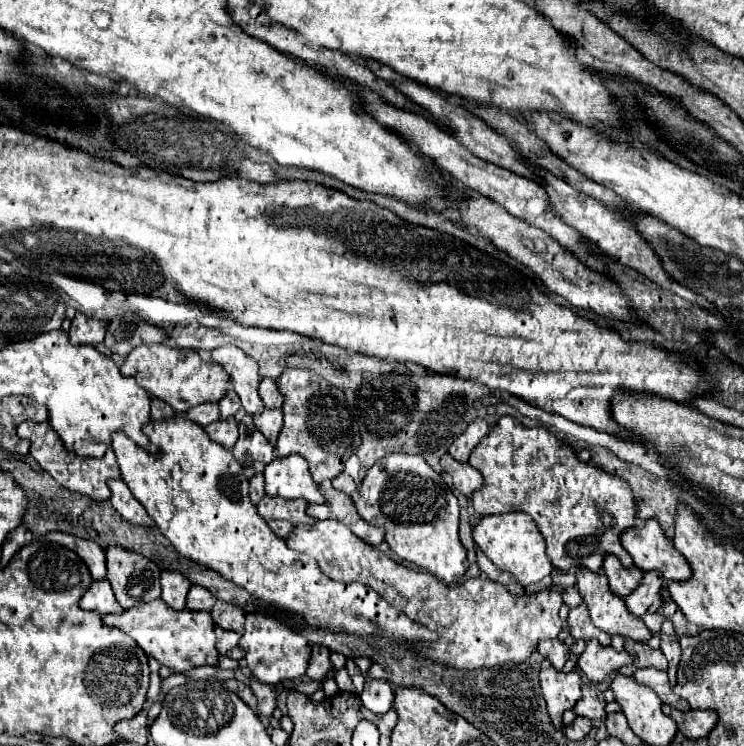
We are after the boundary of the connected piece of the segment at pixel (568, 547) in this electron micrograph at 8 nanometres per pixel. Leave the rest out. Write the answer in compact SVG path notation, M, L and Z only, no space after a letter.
M505 415L489 431L489 435L479 441L479 447L471 451L469 463L475 469L479 469L485 479L483 485L471 497L473 509L479 515L509 513L509 511L529 513L535 519L541 535L545 537L547 555L557 569L567 571L571 567L583 565L589 571L599 571L605 553L617 555L625 567L633 565L633 559L619 543L621 531L635 523L635 505L633 505L633 493L629 489L629 483L617 475L603 471L591 461L581 461L569 443L561 441L545 427L525 427L515 417Z

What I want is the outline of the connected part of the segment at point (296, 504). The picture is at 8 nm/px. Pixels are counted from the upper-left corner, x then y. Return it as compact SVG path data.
M279 495L277 497L263 497L257 505L259 509L259 515L265 519L265 521L271 521L271 519L285 519L293 525L303 525L303 523L313 523L315 519L307 515L307 501L305 499L281 499Z

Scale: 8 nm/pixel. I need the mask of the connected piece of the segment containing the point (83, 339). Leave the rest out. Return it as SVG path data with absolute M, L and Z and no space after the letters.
M77 313L71 321L71 329L69 329L69 339L75 345L97 345L103 341L105 335L105 327L107 323L97 319L97 317L87 317L83 313Z

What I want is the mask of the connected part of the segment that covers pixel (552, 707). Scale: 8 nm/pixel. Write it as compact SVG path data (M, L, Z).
M545 659L539 669L539 687L547 701L547 711L555 727L563 727L561 715L581 699L581 675L577 671L555 671Z

